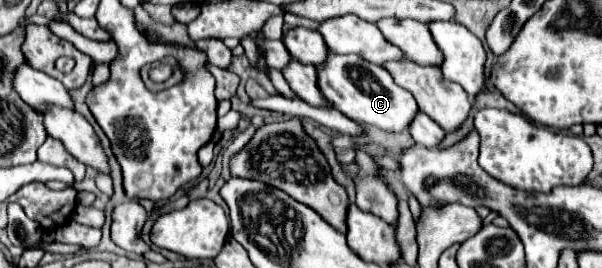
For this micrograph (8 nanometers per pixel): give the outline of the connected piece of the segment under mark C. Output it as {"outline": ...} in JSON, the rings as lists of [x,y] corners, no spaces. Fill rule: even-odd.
{"outline":[[[331,54],[325,68],[317,68],[317,76],[319,76],[319,88],[323,96],[327,96],[327,100],[339,112],[343,112],[347,118],[355,122],[399,134],[411,126],[413,118],[419,112],[419,106],[411,96],[411,92],[397,86],[385,68],[365,62],[359,56]],[[345,72],[349,74],[345,76]]]}

